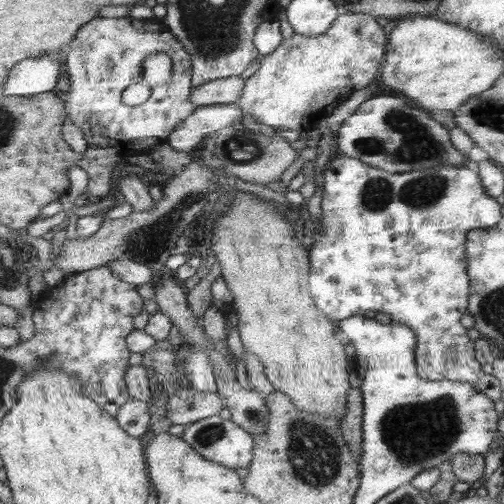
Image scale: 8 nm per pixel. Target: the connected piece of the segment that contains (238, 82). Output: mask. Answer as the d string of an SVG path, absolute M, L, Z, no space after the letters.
M240 75L217 79L193 87L190 99L197 107L238 103L245 85L246 80L243 80Z

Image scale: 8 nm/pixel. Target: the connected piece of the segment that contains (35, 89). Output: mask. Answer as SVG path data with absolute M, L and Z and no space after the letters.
M46 54L39 58L27 58L19 62L19 66L15 66L15 70L11 70L11 74L7 75L2 93L17 96L30 97L38 94L49 93L54 91L57 86L59 75L62 74L61 62L57 62L57 55Z

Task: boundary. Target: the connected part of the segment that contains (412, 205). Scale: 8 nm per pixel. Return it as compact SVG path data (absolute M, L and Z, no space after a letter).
M345 154L337 159L331 159L327 168L323 171L323 192L322 203L323 217L319 221L312 221L314 226L312 238L315 240L310 250L311 270L310 270L310 291L314 295L318 308L331 321L346 321L349 318L364 315L366 311L377 311L391 316L392 321L401 322L407 327L411 327L418 336L418 347L416 348L416 358L418 359L417 374L423 383L426 381L452 380L459 382L470 382L480 391L487 394L493 401L502 400L502 382L492 376L485 374L481 370L482 362L476 357L476 341L469 338L469 330L463 326L462 319L468 314L470 309L470 274L468 273L469 261L467 260L467 238L473 230L487 230L498 226L503 219L503 205L499 204L495 198L487 194L483 187L482 176L478 168L469 165L439 165L433 168L424 168L407 173L391 174L379 167L372 167L365 164L358 158L351 158Z

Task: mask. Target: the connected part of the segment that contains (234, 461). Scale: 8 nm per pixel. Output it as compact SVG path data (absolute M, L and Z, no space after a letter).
M215 415L194 422L187 426L182 438L186 439L206 459L231 469L246 468L249 470L251 463L254 461L255 438L250 431L245 430L239 423L233 422L232 419L224 420L221 416Z

